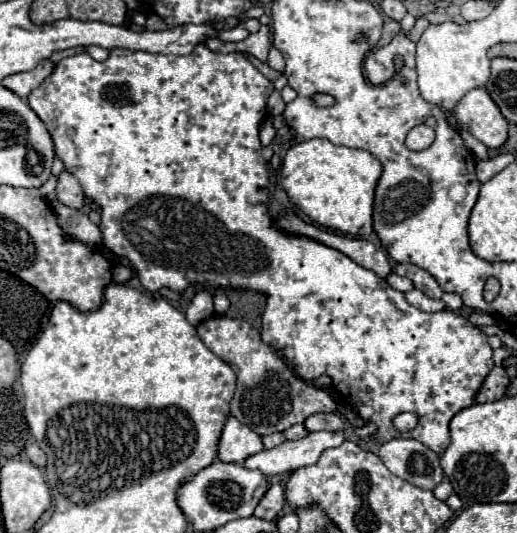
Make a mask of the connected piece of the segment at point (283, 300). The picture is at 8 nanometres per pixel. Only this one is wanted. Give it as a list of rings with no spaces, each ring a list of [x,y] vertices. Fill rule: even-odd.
[[[203,43],[193,49],[189,55],[173,57],[173,55],[161,55],[161,53],[145,53],[145,51],[129,51],[129,49],[111,49],[111,55],[107,61],[99,63],[91,59],[87,53],[73,55],[67,59],[61,59],[55,67],[55,71],[27,97],[31,109],[47,123],[53,143],[55,143],[55,153],[63,161],[65,169],[79,179],[85,195],[93,199],[101,207],[101,223],[99,229],[103,233],[103,243],[105,247],[119,255],[127,257],[135,275],[139,277],[141,285],[155,293],[161,287],[173,289],[173,291],[185,291],[189,285],[207,285],[211,289],[253,289],[261,291],[267,297],[265,311],[263,311],[261,325],[261,339],[269,345],[275,347],[277,351],[283,353],[285,363],[301,377],[307,379],[307,383],[315,381],[321,375],[329,375],[333,379],[335,389],[351,403],[353,411],[365,421],[365,423],[375,423],[377,431],[369,437],[371,441],[385,443],[395,437],[411,437],[419,439],[423,445],[431,447],[435,453],[443,453],[449,445],[449,421],[453,419],[455,413],[461,409],[469,407],[475,403],[475,395],[479,387],[483,385],[483,379],[489,375],[493,367],[493,349],[487,343],[487,335],[475,327],[467,317],[457,315],[455,311],[439,311],[439,313],[425,313],[413,305],[407,303],[405,293],[395,291],[387,279],[377,277],[373,271],[363,269],[355,261],[351,261],[347,255],[343,255],[337,249],[331,249],[315,239],[307,239],[303,235],[283,235],[271,223],[271,215],[267,213],[267,201],[269,201],[269,189],[265,183],[269,183],[267,175],[267,161],[259,155],[261,143],[259,143],[259,127],[267,115],[267,99],[273,93],[273,83],[261,75],[241,53],[213,53],[209,51]],[[411,411],[419,415],[419,425],[411,429],[409,433],[399,433],[393,427],[393,417]]]

